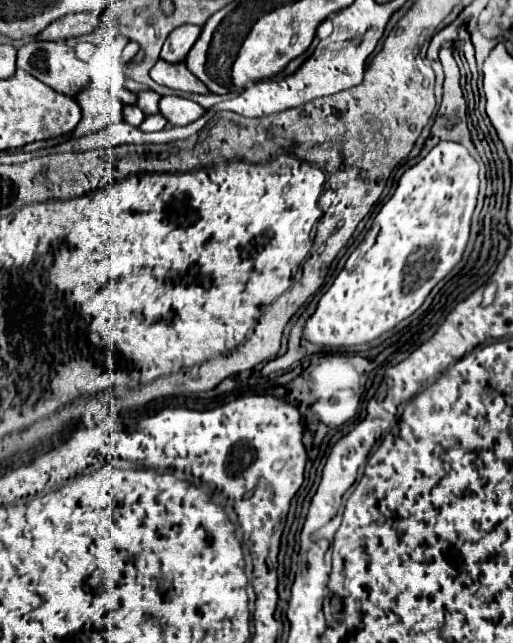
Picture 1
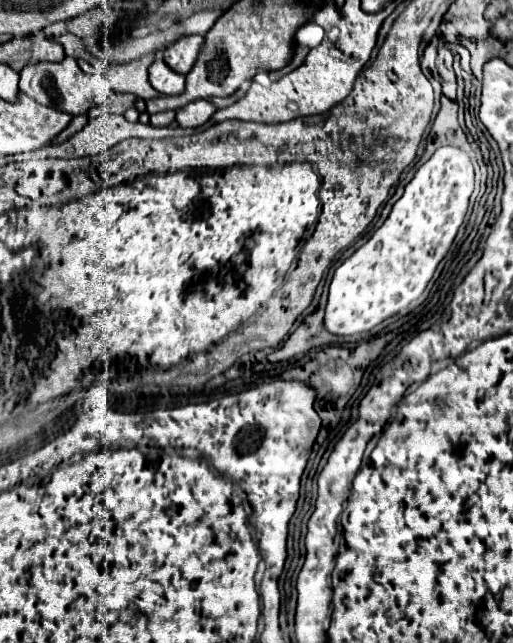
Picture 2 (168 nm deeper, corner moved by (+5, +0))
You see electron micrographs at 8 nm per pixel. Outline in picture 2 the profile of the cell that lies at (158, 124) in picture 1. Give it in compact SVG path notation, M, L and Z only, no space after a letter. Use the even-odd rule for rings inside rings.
M160 111L156 115L150 115L150 123L154 127L166 127L174 121L174 117L176 117L176 111Z

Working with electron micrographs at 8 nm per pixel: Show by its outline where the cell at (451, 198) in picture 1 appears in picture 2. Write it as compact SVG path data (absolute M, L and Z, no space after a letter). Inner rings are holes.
M440 147L440 149L436 149L436 153L418 169L416 177L406 185L404 195L394 203L392 213L390 213L390 217L384 221L384 225L382 225L380 229L376 229L374 235L372 235L372 239L368 239L358 251L354 251L354 255L350 255L350 257L336 269L334 279L332 279L332 285L330 285L330 293L328 293L328 305L326 305L326 317L324 317L326 329L328 329L330 333L334 333L334 335L354 335L354 333L370 331L370 329L374 329L378 323L382 323L384 319L396 315L396 313L402 311L406 305L410 305L414 299L418 299L418 297L422 295L422 291L426 289L428 281L432 279L432 275L434 275L434 271L436 271L436 267L438 267L438 263L444 259L444 255L448 253L448 249L450 249L450 245L452 245L452 241L454 241L454 237L456 237L456 233L458 233L458 229L460 229L460 225L462 225L462 221L464 221L464 215L466 215L466 209L468 209L468 199L470 199L472 191L474 191L474 167L472 167L470 157L468 157L464 151L456 149L456 147Z

